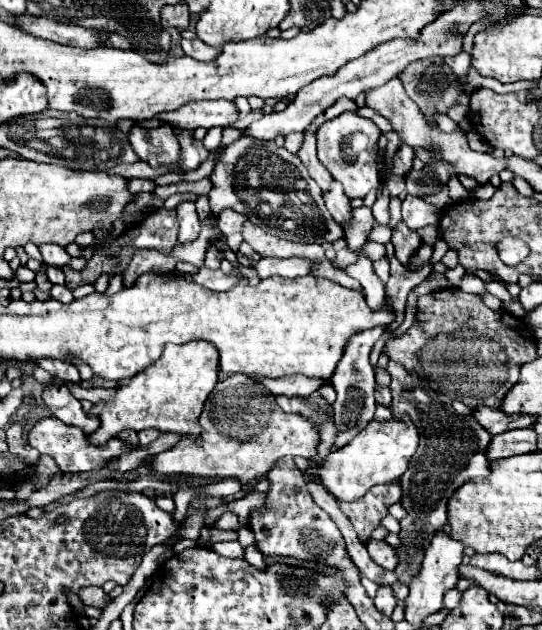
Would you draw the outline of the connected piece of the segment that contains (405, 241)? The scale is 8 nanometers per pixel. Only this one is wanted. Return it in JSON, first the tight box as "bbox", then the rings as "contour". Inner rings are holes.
{"bbox":[391,221,421,265],"contour":[[[401,221],[397,223],[397,227],[393,229],[393,237],[391,243],[395,247],[395,257],[407,265],[407,259],[413,255],[413,251],[421,245],[421,237],[417,235],[417,231],[411,231],[407,225],[403,225]]]}

